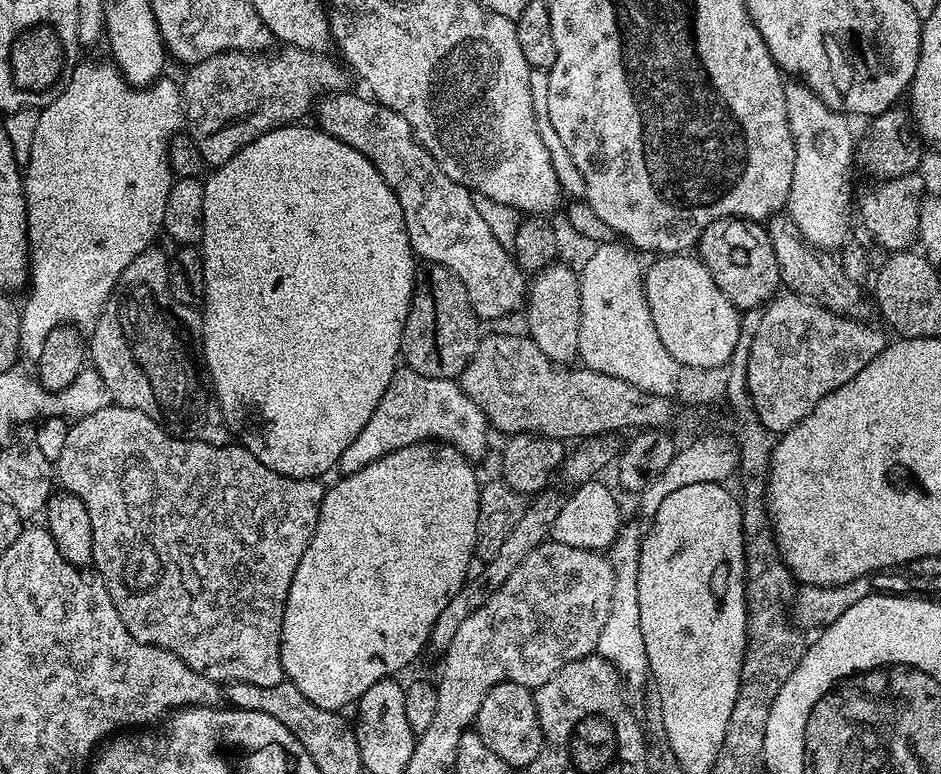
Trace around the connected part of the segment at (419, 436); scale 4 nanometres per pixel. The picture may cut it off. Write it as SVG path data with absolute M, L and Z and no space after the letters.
M400 366L394 378L390 378L382 402L378 402L374 414L370 414L370 422L362 426L362 434L342 450L338 468L343 475L350 476L372 462L378 462L386 454L402 450L402 446L432 441L452 444L463 456L476 462L488 448L488 432L490 425L484 412L455 379L426 378L412 368Z

